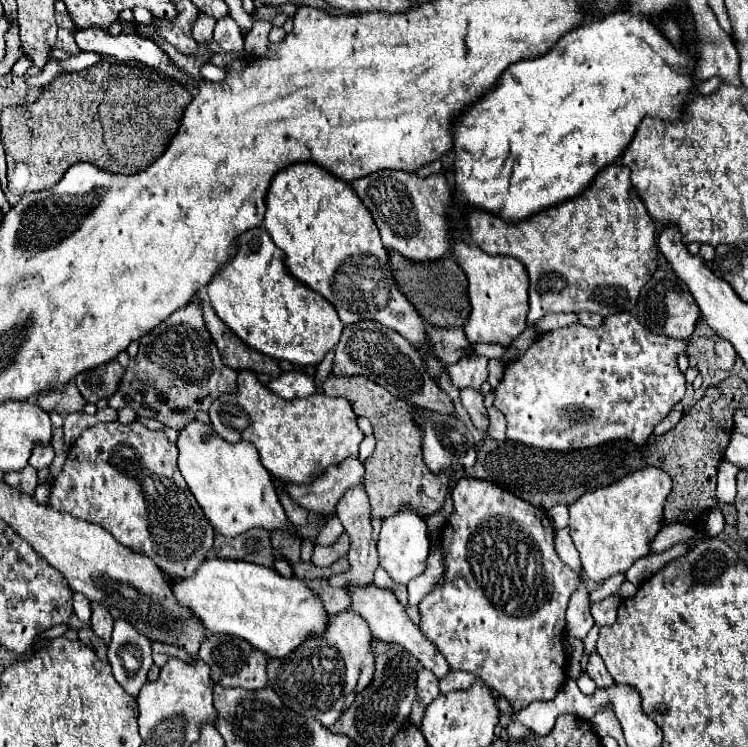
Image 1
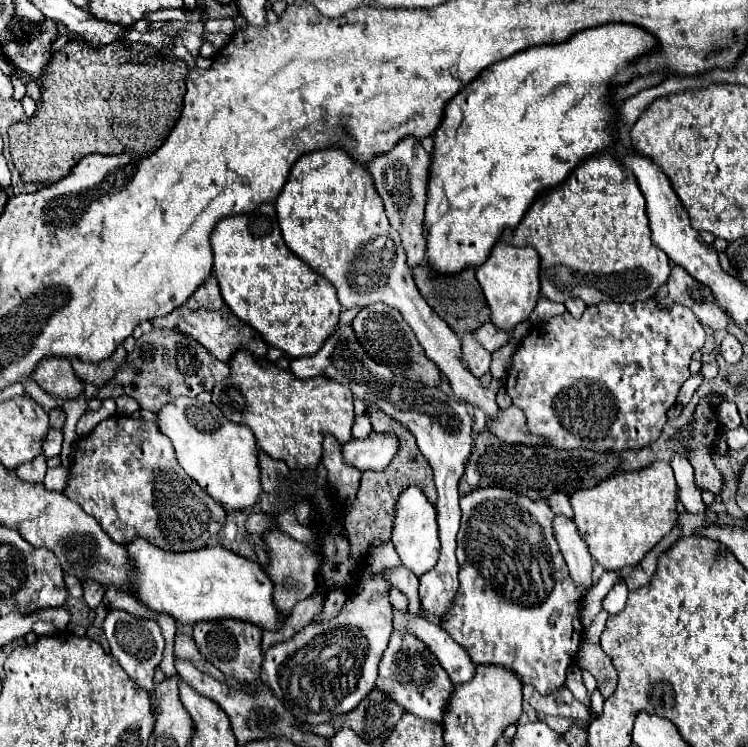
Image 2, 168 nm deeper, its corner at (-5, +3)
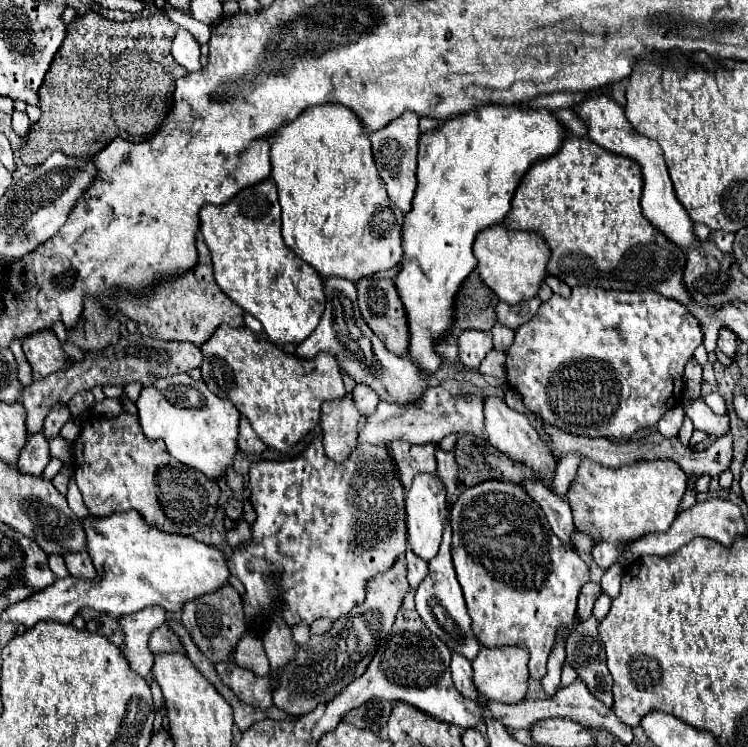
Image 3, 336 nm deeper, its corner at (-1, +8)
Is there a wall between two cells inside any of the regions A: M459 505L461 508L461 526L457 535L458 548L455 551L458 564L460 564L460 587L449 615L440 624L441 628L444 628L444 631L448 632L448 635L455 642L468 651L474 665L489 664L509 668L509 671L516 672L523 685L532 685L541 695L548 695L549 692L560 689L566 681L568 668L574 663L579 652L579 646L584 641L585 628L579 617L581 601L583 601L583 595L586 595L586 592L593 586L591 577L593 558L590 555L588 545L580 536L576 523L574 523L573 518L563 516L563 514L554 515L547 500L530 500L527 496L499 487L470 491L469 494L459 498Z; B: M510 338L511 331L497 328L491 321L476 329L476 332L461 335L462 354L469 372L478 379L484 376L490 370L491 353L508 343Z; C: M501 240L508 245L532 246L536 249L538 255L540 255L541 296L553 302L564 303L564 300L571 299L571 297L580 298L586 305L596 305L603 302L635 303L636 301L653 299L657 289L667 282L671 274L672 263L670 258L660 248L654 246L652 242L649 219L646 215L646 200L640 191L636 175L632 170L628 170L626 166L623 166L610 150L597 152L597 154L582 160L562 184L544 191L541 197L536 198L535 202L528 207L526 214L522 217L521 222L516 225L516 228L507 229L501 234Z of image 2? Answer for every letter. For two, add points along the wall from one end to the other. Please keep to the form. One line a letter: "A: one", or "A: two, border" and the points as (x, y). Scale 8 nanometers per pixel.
A: two, border (555, 515), (552, 520), (555, 541), (569, 574), (579, 587), (582, 595)
B: two, border (473, 333), (479, 343), (490, 353)
C: one

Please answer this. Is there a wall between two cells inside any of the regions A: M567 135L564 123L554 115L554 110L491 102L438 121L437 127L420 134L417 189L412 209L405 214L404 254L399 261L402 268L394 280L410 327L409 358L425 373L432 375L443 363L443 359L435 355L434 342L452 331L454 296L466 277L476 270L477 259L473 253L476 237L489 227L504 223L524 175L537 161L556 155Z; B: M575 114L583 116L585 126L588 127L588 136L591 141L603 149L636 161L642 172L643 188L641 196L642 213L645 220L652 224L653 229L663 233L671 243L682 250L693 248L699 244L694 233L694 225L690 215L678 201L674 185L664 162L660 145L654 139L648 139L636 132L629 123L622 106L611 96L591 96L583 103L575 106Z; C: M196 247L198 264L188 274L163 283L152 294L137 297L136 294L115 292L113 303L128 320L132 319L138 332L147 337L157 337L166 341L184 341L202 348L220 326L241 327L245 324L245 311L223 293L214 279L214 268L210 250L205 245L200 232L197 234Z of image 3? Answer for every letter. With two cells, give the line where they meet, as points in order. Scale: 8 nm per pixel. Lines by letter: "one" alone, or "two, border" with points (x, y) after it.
A: one
B: one
C: one

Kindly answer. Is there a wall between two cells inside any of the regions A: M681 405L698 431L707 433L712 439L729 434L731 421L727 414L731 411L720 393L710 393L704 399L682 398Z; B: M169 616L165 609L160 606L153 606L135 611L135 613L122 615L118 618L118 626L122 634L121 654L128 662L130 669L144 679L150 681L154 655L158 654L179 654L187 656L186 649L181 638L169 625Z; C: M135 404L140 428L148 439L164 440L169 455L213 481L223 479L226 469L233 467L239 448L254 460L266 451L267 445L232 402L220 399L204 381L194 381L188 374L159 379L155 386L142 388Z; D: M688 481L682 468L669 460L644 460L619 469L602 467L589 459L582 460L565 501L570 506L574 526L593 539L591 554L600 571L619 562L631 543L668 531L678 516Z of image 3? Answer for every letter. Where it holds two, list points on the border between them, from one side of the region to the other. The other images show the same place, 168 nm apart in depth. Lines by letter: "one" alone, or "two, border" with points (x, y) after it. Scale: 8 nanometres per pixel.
A: two, border (704, 399), (705, 404), (713, 412), (719, 415), (726, 415)
B: two, border (167, 620), (150, 635), (148, 643), (155, 653)
C: two, border (242, 415), (239, 418), (239, 447)
D: one

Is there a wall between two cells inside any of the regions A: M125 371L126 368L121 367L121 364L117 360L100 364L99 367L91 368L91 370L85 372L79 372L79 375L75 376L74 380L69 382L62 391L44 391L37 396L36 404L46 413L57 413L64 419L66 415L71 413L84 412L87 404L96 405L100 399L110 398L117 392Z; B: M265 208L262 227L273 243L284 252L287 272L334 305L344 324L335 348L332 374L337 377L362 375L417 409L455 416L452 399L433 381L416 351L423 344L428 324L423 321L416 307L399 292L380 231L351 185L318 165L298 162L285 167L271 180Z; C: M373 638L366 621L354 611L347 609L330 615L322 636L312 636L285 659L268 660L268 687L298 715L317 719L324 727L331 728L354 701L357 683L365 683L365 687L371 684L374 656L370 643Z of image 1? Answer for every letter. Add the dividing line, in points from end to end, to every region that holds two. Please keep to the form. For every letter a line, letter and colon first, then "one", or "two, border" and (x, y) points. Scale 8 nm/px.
A: two, border (74, 380), (73, 382), (79, 393), (88, 403)
B: two, border (344, 326), (358, 320), (372, 319), (401, 334), (415, 348)
C: one

